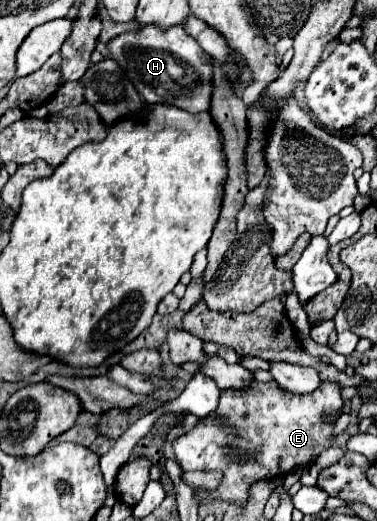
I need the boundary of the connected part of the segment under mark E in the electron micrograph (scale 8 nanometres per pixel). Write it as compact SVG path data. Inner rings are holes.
M253 382L251 390L235 394L235 390L221 392L219 414L231 422L239 436L219 430L215 422L199 420L199 424L185 436L173 442L177 462L185 470L223 470L223 482L215 490L215 498L229 502L247 502L249 486L257 480L269 480L283 476L297 466L311 464L323 450L339 446L345 450L347 432L331 438L333 424L323 420L323 414L339 414L343 400L339 386L323 382L323 386L311 394L287 394L277 382Z

